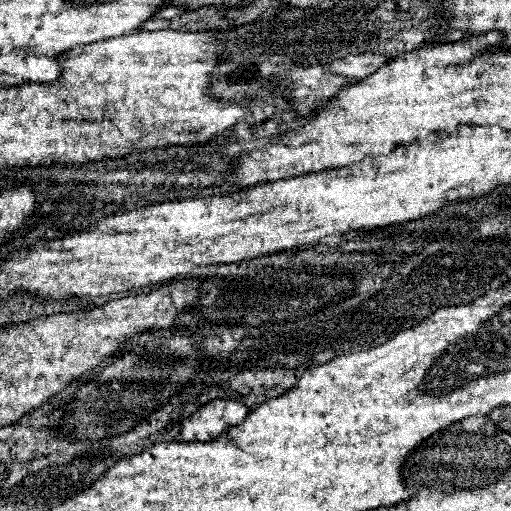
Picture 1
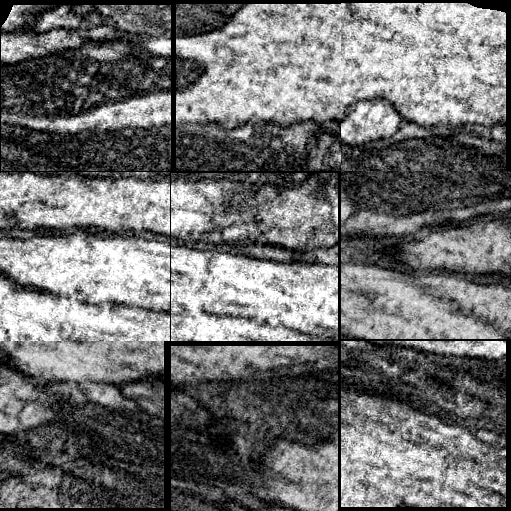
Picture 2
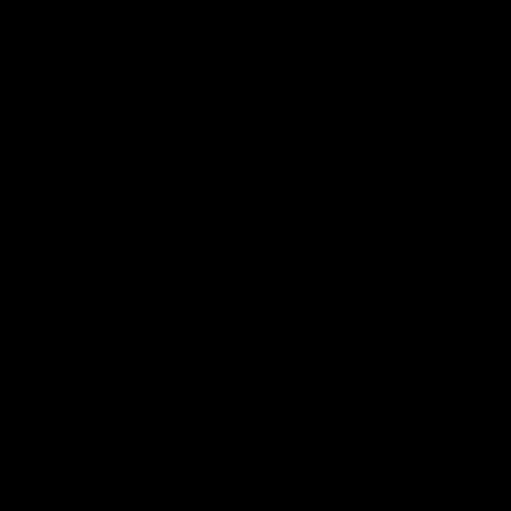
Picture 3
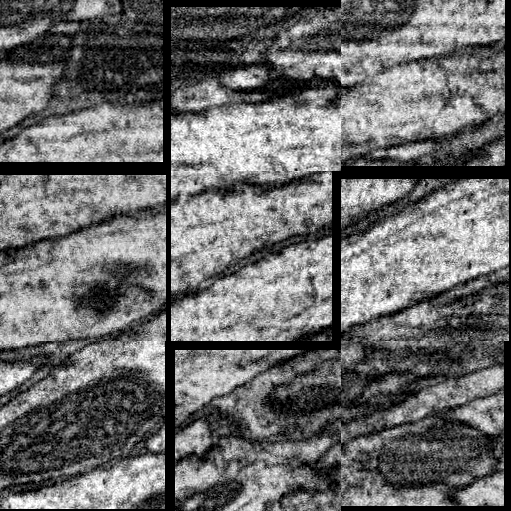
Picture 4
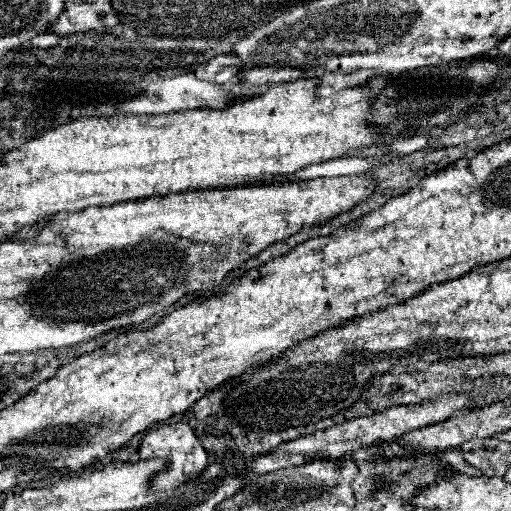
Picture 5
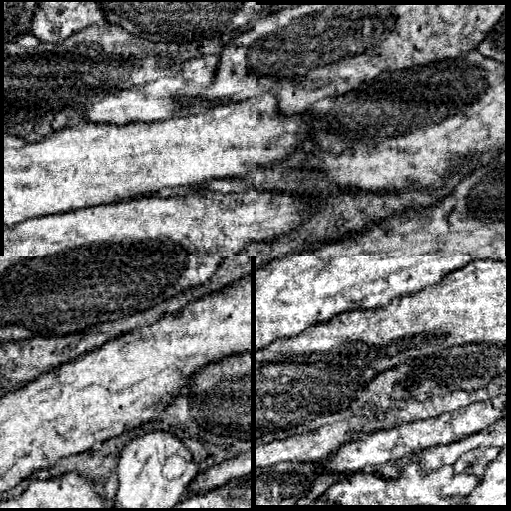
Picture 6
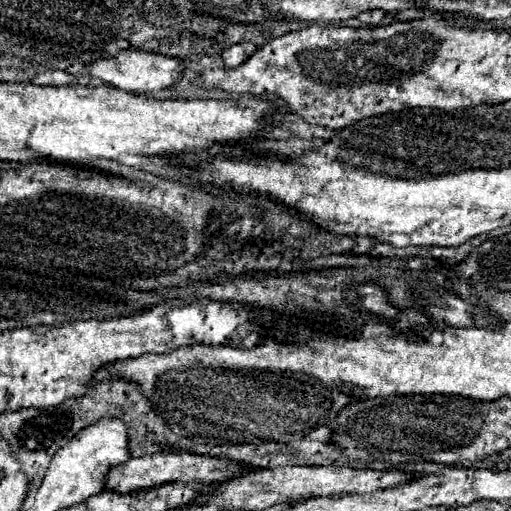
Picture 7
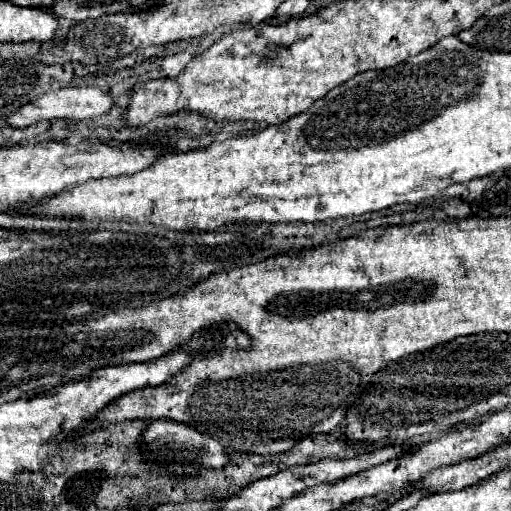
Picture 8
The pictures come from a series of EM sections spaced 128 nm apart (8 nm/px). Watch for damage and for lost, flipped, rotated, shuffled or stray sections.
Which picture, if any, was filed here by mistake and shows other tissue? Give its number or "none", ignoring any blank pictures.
none

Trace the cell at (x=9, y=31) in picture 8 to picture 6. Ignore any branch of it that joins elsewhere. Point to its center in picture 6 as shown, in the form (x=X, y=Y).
(x=62, y=13)

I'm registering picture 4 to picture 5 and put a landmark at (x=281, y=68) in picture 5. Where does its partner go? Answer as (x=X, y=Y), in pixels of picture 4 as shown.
(x=281, y=74)

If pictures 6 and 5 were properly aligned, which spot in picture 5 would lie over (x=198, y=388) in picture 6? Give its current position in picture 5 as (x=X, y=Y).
(x=203, y=392)

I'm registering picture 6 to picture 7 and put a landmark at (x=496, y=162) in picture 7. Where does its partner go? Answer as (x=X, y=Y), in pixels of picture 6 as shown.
(x=457, y=107)

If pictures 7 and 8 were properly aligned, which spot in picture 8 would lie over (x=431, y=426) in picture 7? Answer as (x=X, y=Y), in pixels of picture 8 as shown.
(x=469, y=375)

